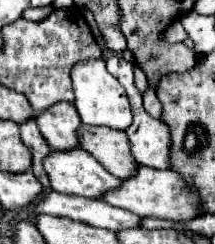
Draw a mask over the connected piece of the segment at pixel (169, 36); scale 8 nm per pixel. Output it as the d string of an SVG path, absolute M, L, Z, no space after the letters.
M179 20L173 21L164 34L164 40L168 43L181 43L188 35Z

